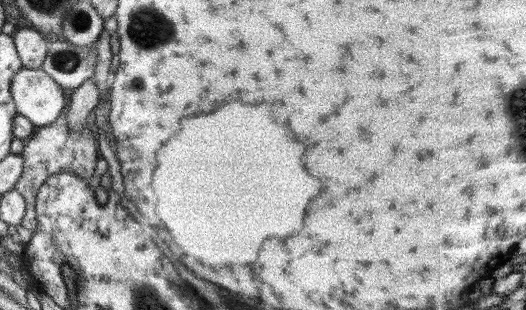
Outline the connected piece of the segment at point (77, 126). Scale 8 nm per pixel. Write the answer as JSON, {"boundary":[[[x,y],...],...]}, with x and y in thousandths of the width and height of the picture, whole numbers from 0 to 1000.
{"boundary":[[[177,252],[160,261],[141,287],[125,358],[125,387],[133,423],[152,423],[163,410],[169,365],[190,332],[190,287],[181,274]]]}

